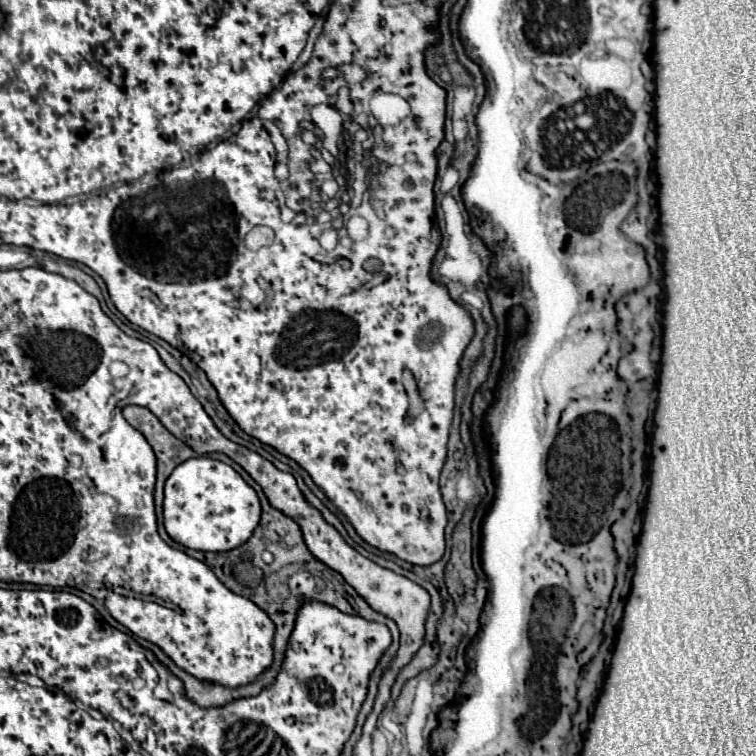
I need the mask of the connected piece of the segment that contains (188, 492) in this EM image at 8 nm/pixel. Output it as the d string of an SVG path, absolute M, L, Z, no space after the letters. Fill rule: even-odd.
M195 457L177 465L165 481L163 523L169 537L197 551L229 551L245 543L261 517L259 497L229 465Z

